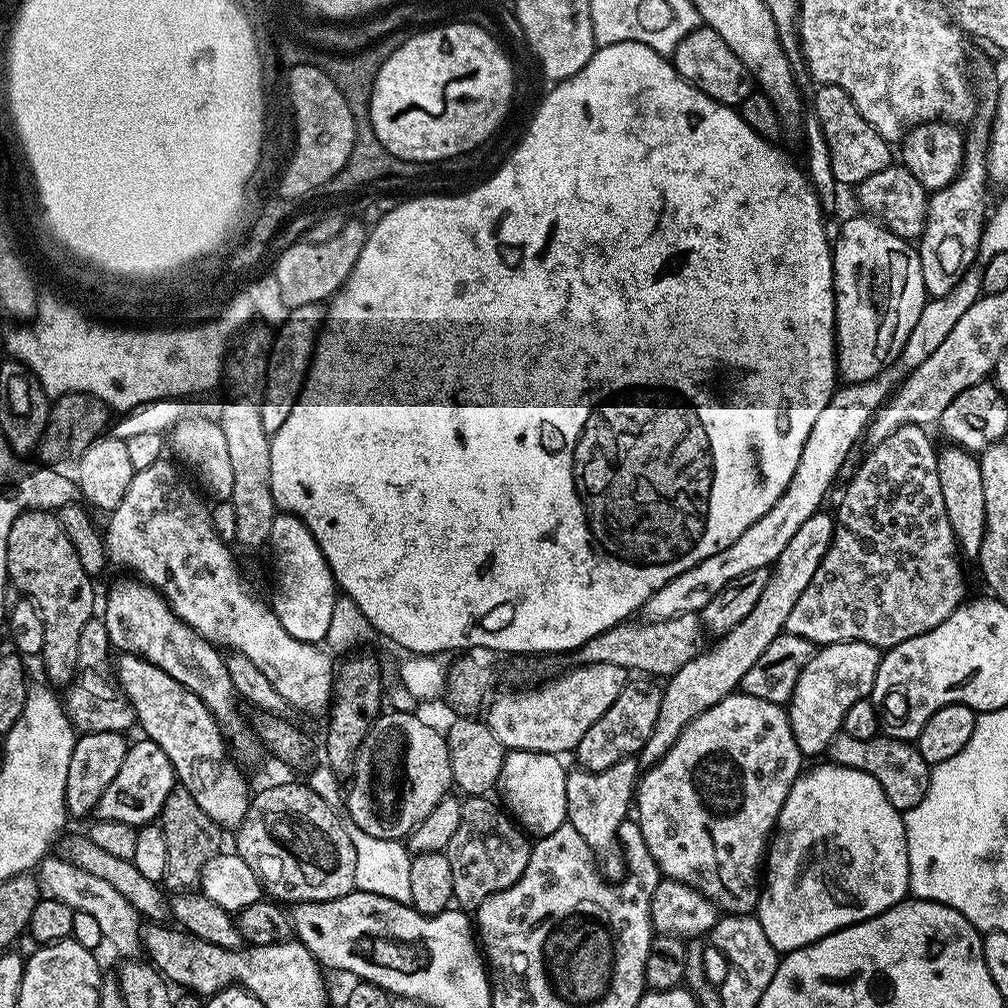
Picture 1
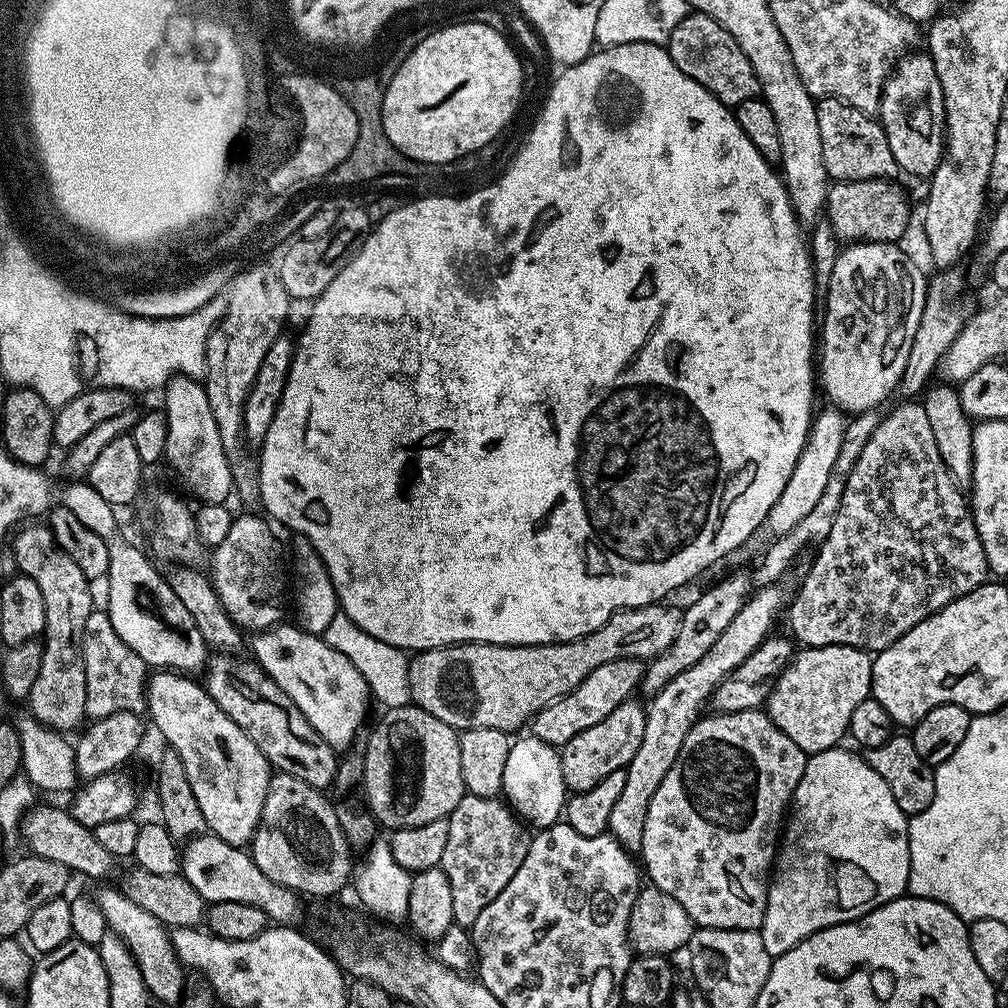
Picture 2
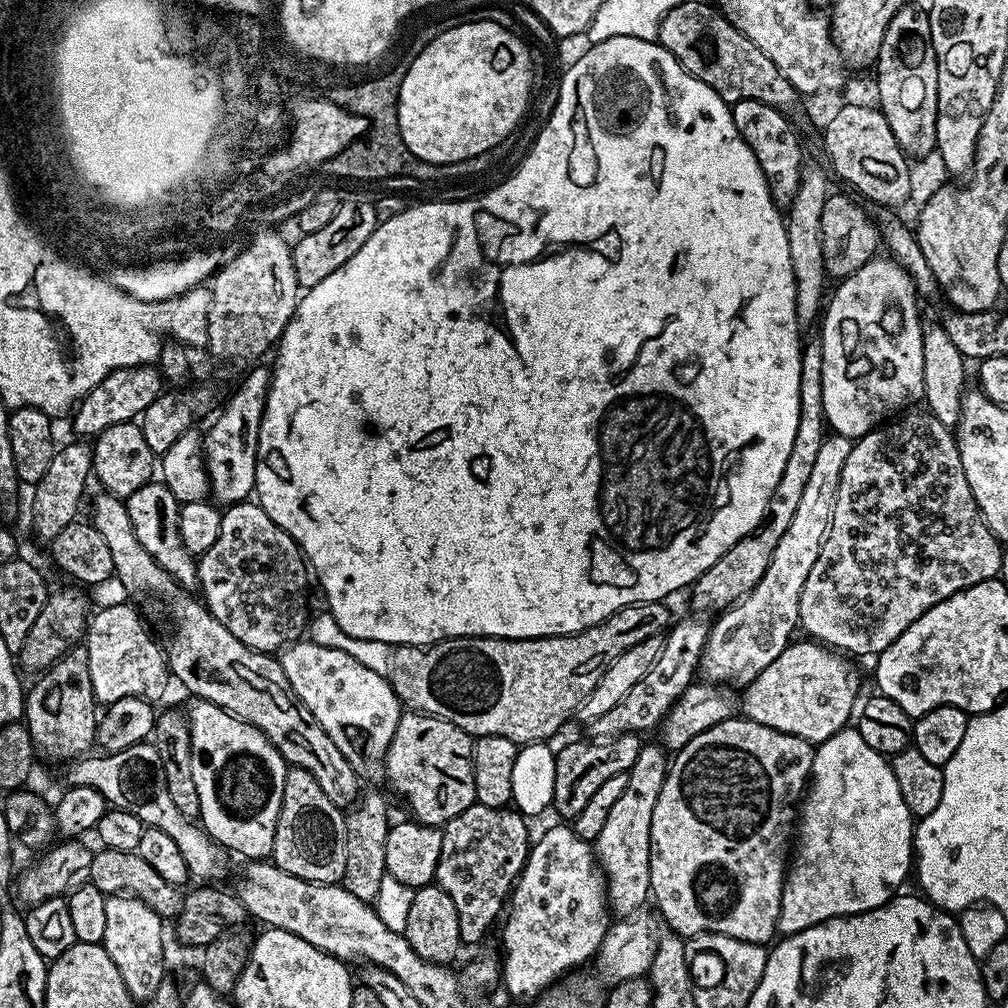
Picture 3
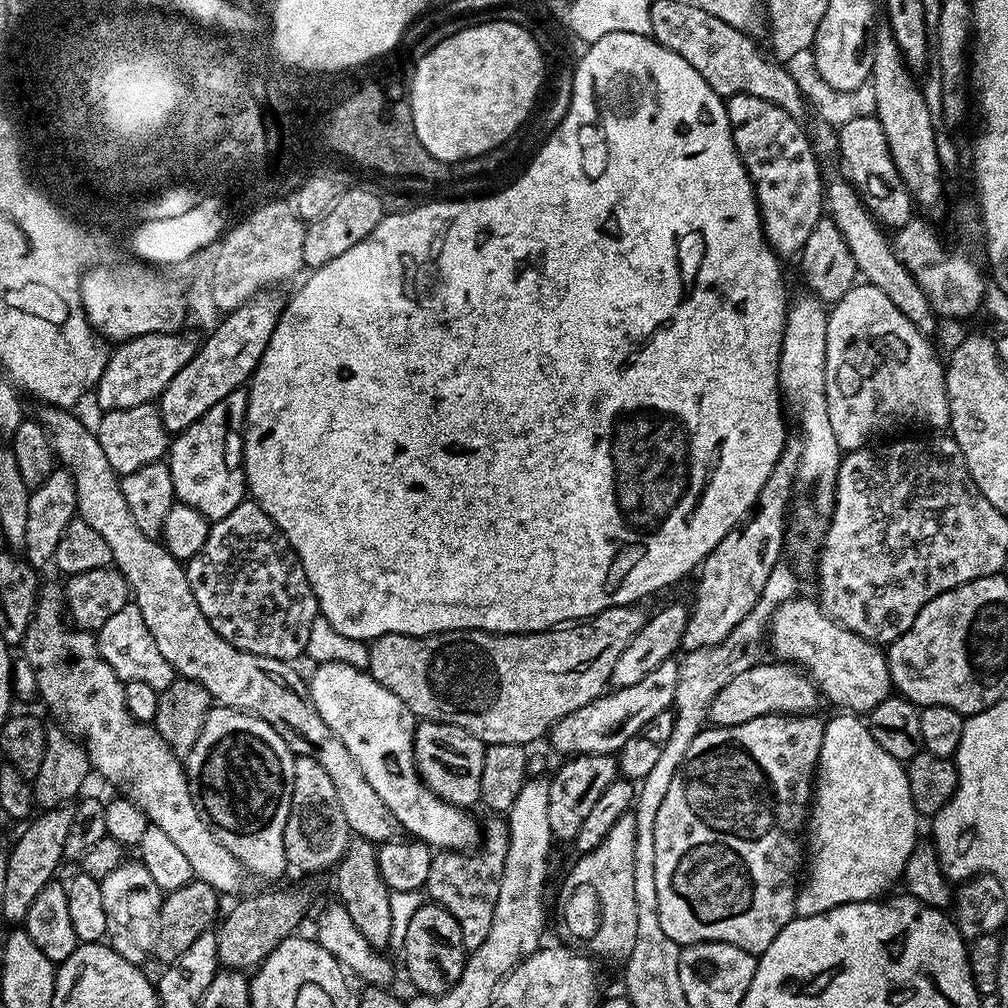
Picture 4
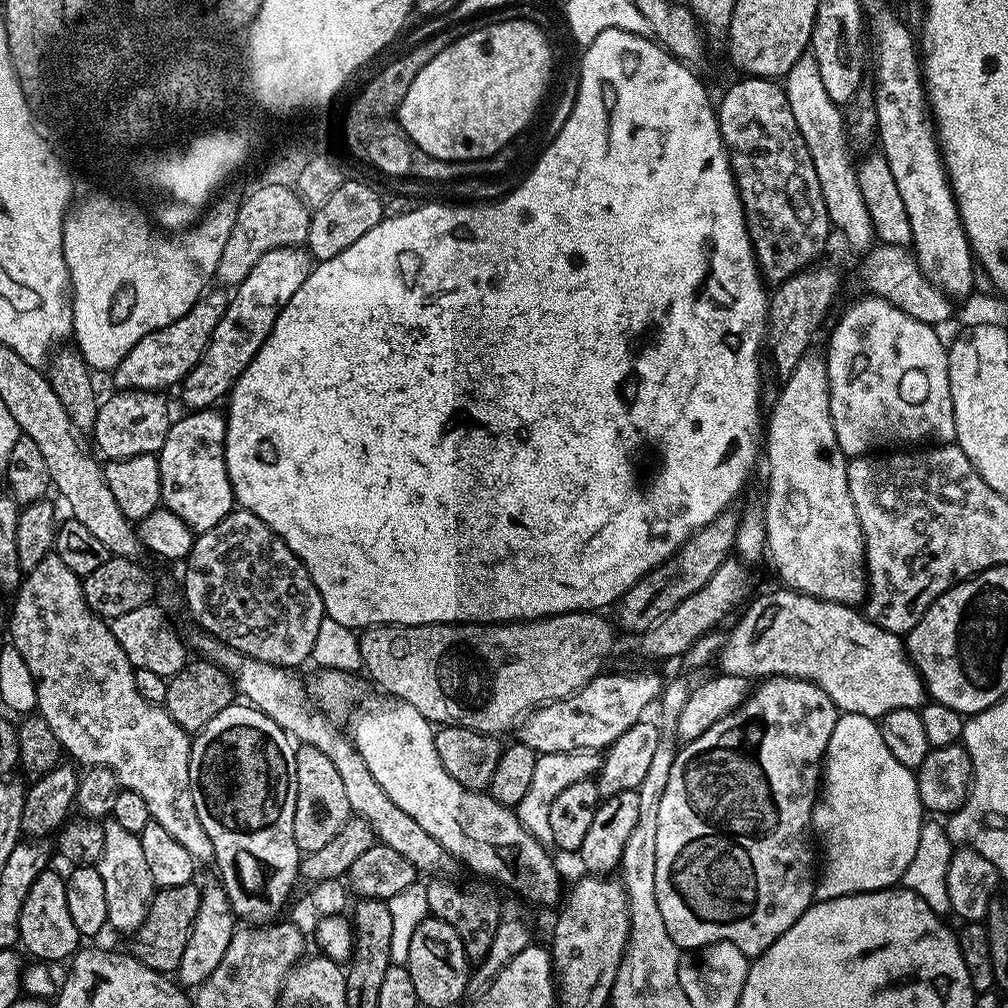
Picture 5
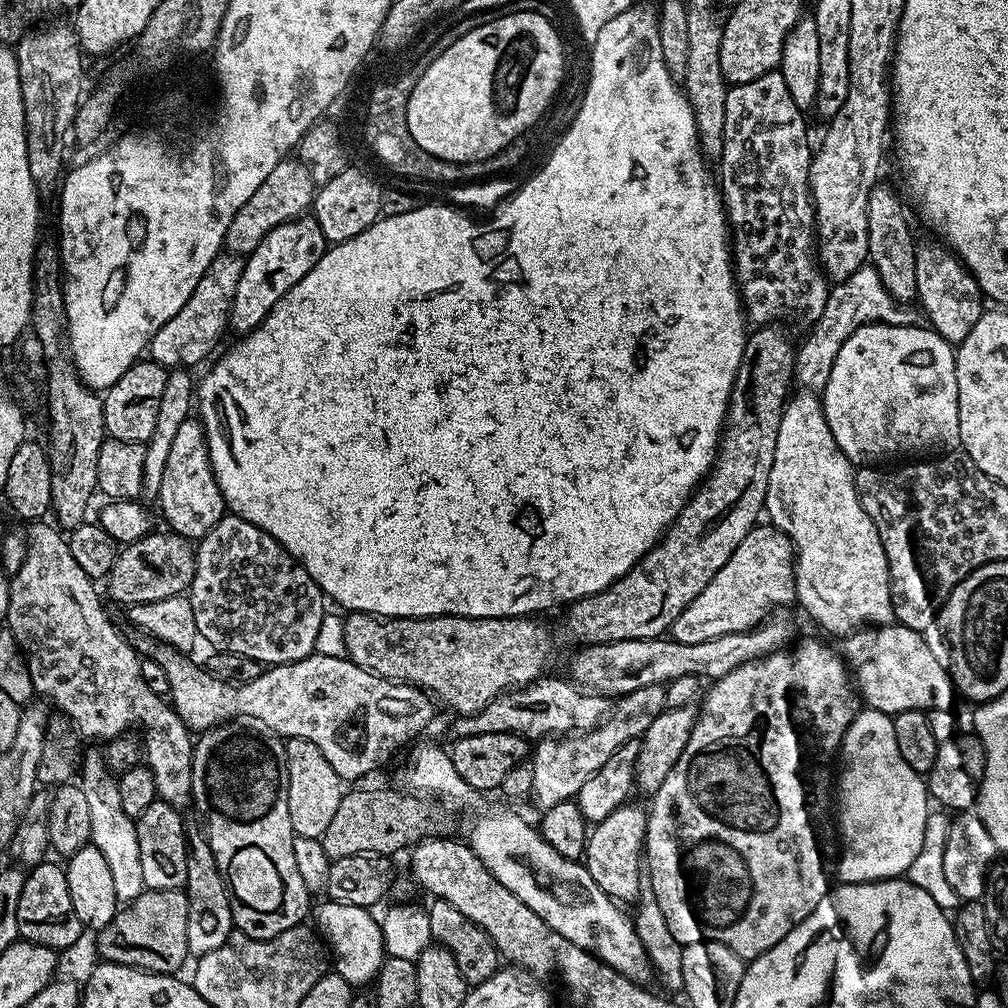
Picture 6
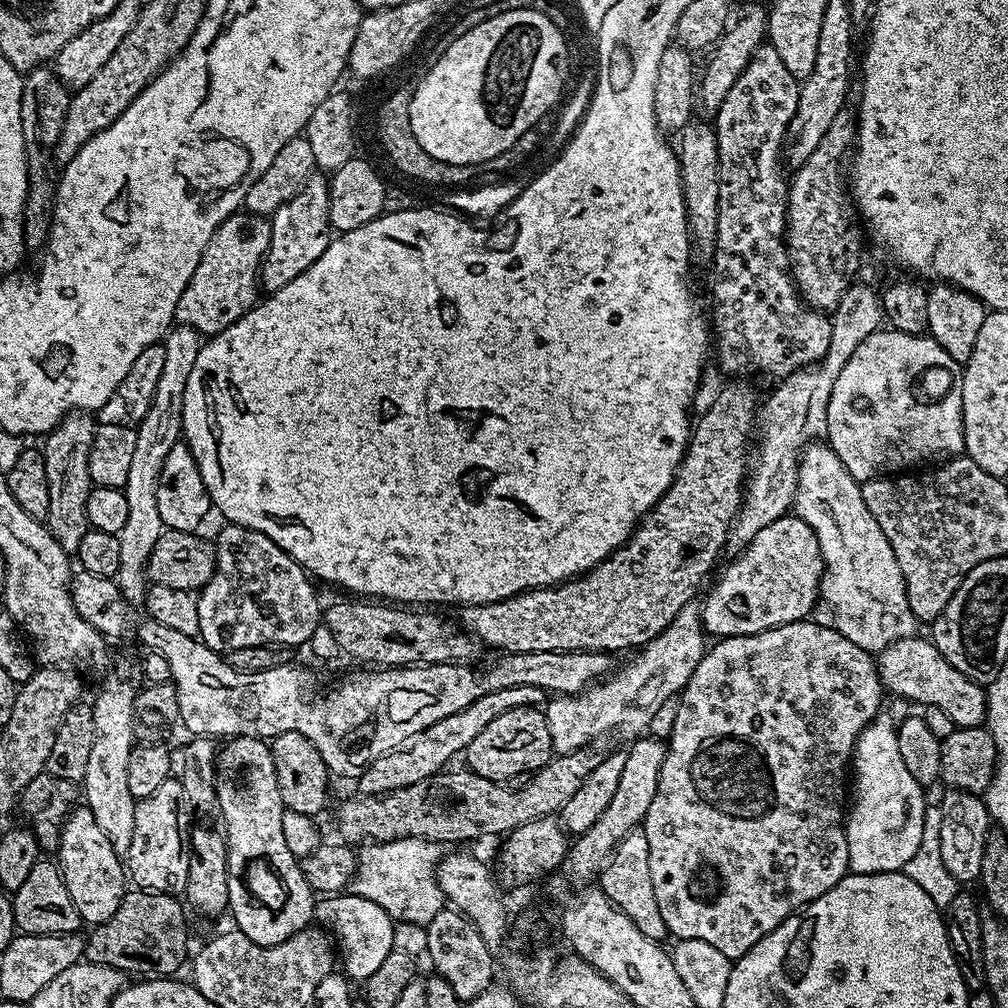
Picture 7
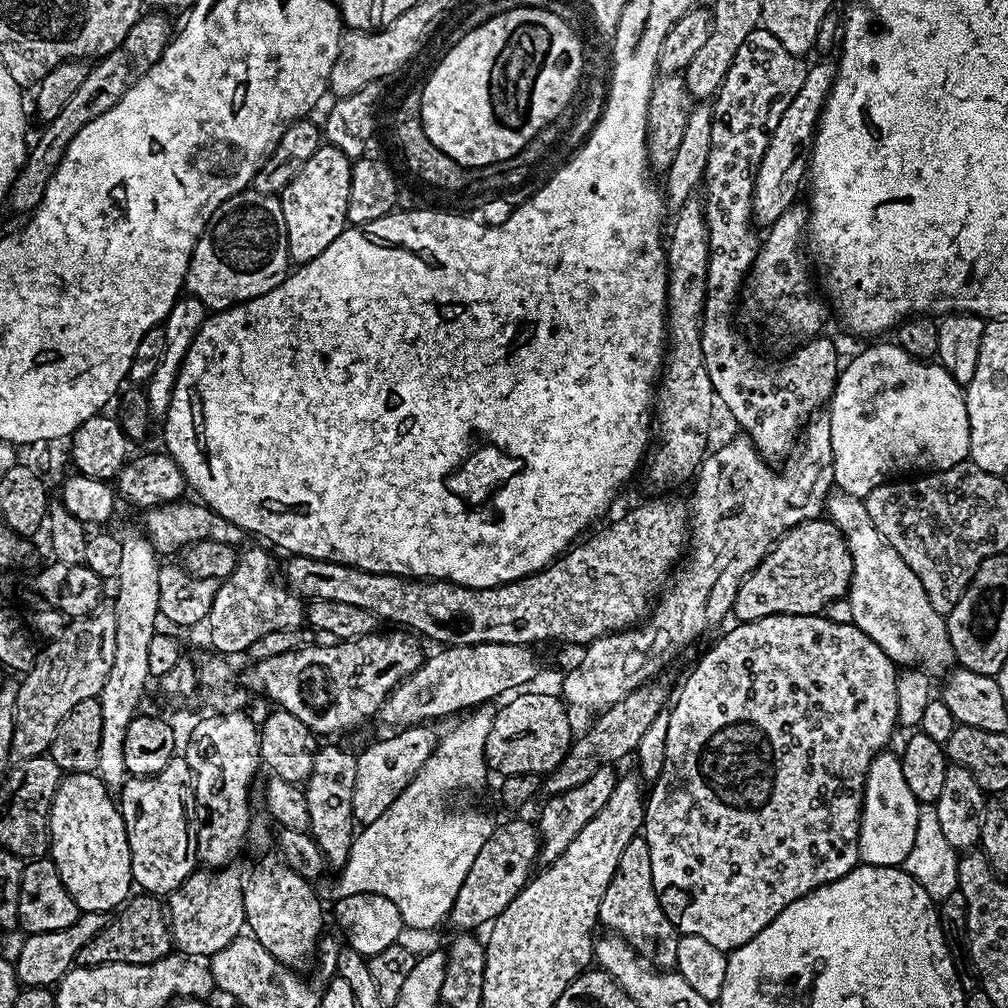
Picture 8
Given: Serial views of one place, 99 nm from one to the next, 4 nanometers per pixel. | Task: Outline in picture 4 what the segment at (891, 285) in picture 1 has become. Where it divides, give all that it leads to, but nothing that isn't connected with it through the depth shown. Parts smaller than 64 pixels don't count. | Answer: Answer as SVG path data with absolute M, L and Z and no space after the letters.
M867 282L857 283L839 300L831 305L826 326L826 402L830 414L830 426L834 426L834 438L845 453L871 445L883 432L909 424L912 428L944 430L950 424L948 391L944 385L945 365L936 357L929 337L917 330L878 290Z

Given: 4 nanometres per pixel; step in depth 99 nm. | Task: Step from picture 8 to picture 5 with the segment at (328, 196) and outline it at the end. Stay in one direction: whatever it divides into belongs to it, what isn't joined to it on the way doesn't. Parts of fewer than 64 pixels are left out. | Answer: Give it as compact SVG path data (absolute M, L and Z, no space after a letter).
M300 246L275 248L254 262L250 274L246 274L244 281L235 285L218 326L214 326L214 334L202 358L188 371L179 385L180 400L185 404L185 409L211 408L227 397L242 370L250 366L254 354L258 354L262 342L266 342L272 333L274 322L286 302L290 302L290 298L298 294L298 286L306 282L309 271L309 253Z

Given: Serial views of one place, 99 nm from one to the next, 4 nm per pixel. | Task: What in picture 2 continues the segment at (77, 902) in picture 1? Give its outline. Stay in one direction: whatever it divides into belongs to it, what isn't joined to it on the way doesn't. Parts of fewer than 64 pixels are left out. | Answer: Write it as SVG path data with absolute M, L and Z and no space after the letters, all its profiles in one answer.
M100 888L94 892L94 899L98 910L106 914L111 935L119 936L125 944L132 950L133 956L136 957L138 966L142 970L142 976L146 982L149 993L156 996L164 1004L179 1005L186 991L184 984L185 969L182 967L176 952L172 948L172 937L169 929L154 914L142 910L138 902L130 902L126 894L119 888Z

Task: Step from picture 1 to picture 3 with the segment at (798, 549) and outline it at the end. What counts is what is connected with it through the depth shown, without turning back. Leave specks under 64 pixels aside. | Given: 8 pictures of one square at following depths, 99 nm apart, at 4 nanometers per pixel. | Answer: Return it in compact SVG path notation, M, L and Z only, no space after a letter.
M645 743L626 778L626 791L616 799L615 805L602 826L602 834L594 841L600 871L606 877L606 891L611 911L623 918L643 909L649 903L650 886L650 822L658 794L668 777L670 756L659 743Z

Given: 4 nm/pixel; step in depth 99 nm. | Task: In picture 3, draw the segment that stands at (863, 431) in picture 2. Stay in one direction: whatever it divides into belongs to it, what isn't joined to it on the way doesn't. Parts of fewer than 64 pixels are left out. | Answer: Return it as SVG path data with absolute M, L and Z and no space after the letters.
M836 433L825 437L815 456L810 478L803 487L794 518L779 539L761 581L739 603L721 611L718 616L720 621L711 625L698 669L707 683L728 684L736 682L732 680L738 679L743 672L760 672L793 643L800 623L802 586L806 586L806 578L818 558L818 550L822 550L822 542L828 537L842 466L846 466L853 443L851 437Z

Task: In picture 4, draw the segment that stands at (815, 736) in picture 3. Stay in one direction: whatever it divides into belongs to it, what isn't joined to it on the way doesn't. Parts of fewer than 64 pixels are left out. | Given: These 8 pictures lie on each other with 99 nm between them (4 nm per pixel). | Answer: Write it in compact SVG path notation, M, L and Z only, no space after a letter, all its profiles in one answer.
M761 662L750 666L750 670L742 670L742 674L730 678L726 686L714 698L708 711L709 725L725 728L738 726L742 722L750 722L763 716L803 716L817 711L816 703L822 697L807 672L787 662Z

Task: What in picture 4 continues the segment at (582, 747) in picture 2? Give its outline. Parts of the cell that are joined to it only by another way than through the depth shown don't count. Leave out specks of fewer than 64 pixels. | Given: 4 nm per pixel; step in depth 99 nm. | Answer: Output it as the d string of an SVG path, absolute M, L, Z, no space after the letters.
M586 754L563 761L564 765L548 780L550 798L550 830L557 841L575 841L578 830L582 830L590 810L602 798L606 786L618 779L618 760L615 755Z

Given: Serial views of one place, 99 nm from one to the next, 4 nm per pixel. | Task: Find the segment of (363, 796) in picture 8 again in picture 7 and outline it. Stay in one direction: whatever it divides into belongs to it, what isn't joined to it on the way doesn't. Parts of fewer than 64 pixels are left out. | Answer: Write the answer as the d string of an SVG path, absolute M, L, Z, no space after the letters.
M514 686L506 690L494 690L490 694L486 694L482 698L478 698L470 706L466 706L466 710L458 710L458 714L450 714L450 718L442 718L442 722L434 722L434 726L430 726L426 730L422 730L417 736L412 737L408 743L401 748L395 748L392 752L382 754L382 758L375 760L367 770L358 777L360 784L359 791L366 796L382 796L385 792L393 792L399 788L410 786L414 782L422 782L429 780L441 771L456 755L463 753L470 742L474 742L474 738L478 738L478 734L482 734L482 730L486 730L486 726L490 726L490 722L494 722L494 718L498 718L498 714L506 714L515 708L526 708L529 706L539 705L545 699L545 692L534 686Z

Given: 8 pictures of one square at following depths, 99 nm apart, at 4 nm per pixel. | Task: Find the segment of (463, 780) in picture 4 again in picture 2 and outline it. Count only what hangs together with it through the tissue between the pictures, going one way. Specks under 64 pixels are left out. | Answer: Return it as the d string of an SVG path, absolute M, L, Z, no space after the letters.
M407 704L401 708L389 708L385 716L376 724L376 729L368 736L368 744L364 749L364 799L368 811L376 819L381 829L413 828L426 826L435 820L449 816L465 796L462 782L462 761L458 755L460 741L457 729L446 722L434 718L426 710L417 708L415 704Z

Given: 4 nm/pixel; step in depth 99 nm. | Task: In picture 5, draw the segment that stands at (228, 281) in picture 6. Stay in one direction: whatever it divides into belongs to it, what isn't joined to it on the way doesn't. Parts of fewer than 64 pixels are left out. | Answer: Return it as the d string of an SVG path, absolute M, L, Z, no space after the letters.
M205 291L200 301L186 314L173 318L169 324L164 324L156 332L146 334L142 342L138 342L122 358L122 362L114 369L117 389L141 388L147 392L168 390L168 387L179 385L187 376L188 371L202 358L210 338L214 334L214 326L222 318L230 296L227 291Z

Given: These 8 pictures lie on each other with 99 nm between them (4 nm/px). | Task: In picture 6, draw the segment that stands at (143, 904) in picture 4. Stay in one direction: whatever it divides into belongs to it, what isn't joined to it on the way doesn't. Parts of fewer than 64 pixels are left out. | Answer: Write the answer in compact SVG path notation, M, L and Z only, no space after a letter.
M92 750L85 751L82 761L82 787L86 802L90 802L91 847L102 850L102 858L110 866L114 878L114 894L117 901L127 902L138 898L145 890L142 878L142 854L138 850L136 820L122 808L122 797L118 790L118 779L111 767L106 766L103 755Z

